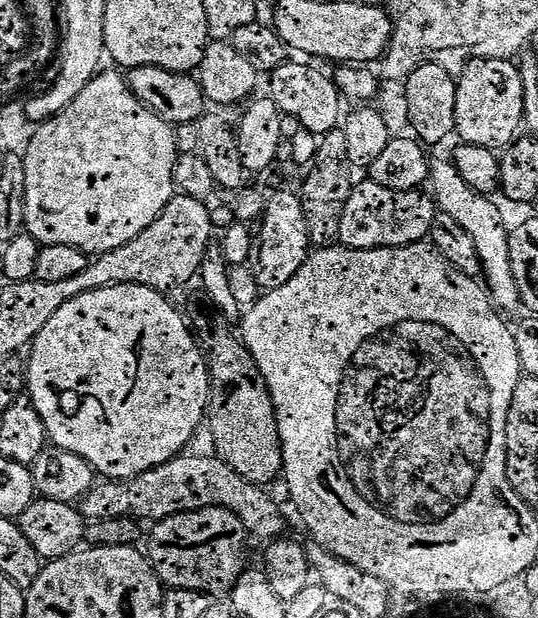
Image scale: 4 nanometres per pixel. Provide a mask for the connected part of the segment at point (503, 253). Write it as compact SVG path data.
M451 159L446 165L435 165L435 187L431 193L433 199L439 204L438 212L449 215L449 219L453 219L457 227L461 227L463 235L473 239L476 255L482 265L482 276L485 278L485 285L495 308L500 311L519 309L521 304L518 281L511 285L511 280L515 278L513 259L511 259L513 245L511 241L503 245L503 237L509 233L509 229L499 229L501 217L495 217L495 210L499 205L488 194L478 193L469 183L463 185L465 181L464 179L459 181L461 175L455 177L456 171L457 167Z

